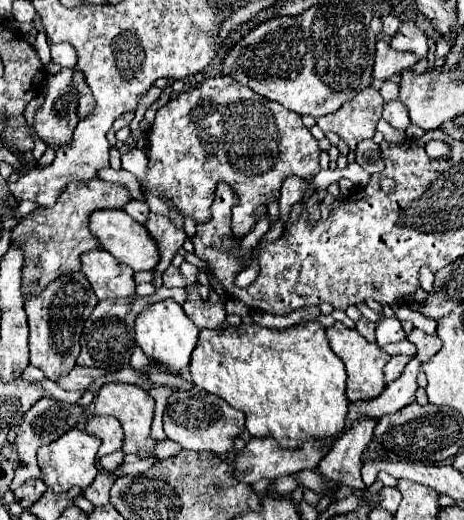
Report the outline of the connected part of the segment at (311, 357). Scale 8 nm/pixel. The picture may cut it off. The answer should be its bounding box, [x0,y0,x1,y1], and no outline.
[190,321,348,449]

